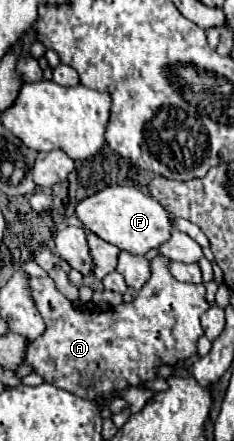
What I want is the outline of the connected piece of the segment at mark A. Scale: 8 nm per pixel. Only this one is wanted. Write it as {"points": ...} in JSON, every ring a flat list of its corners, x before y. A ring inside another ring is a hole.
{"points":[[162,255,150,261,152,277,138,291,138,297,132,303,120,303,110,307,108,311,92,311,74,307,54,285,50,277,30,277,28,289,32,301,40,315,46,321,46,331,26,347,24,365,30,365,46,383,52,383,60,389,66,389,82,399,96,401,104,399,104,405,128,387,142,387,146,381,158,377,158,369,162,365,174,365,190,359,196,353,196,343,204,335,200,327,202,313,210,307,206,301,206,287,200,283,180,283,170,273,170,261]]}

